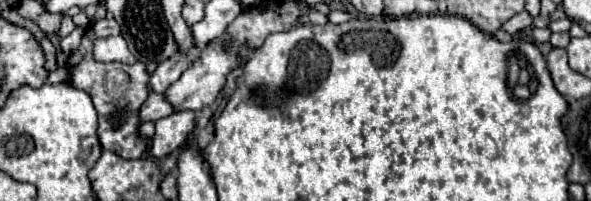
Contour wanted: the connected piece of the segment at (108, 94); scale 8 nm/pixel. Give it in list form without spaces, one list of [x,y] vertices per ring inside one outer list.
[[[98,20],[86,28],[86,34],[82,38],[80,48],[70,56],[68,68],[70,68],[70,82],[74,88],[80,88],[90,94],[94,108],[98,112],[98,138],[104,146],[104,150],[116,152],[118,156],[126,160],[136,160],[146,154],[146,150],[152,144],[152,138],[140,136],[140,106],[150,96],[150,74],[146,70],[146,64],[138,62],[134,66],[112,62],[112,64],[100,64],[92,58],[94,42],[112,34],[120,34],[120,26],[116,20]]]

